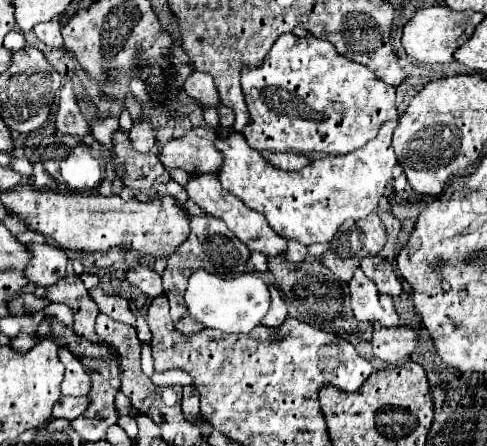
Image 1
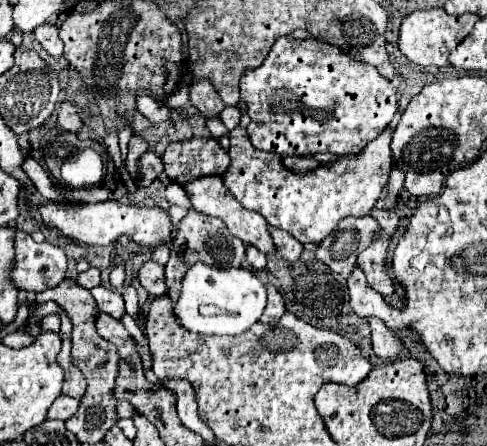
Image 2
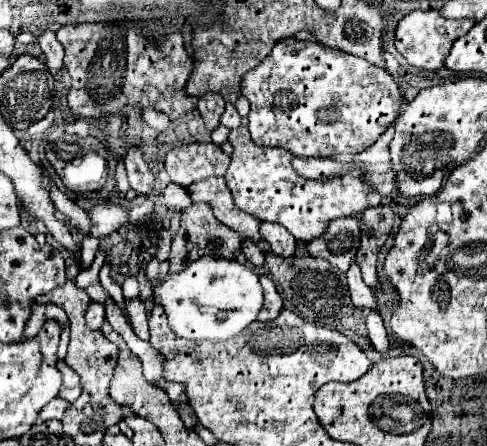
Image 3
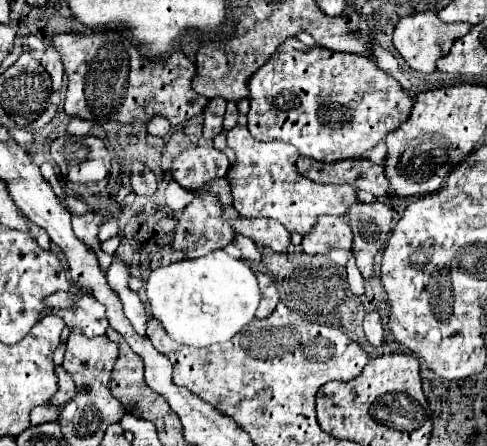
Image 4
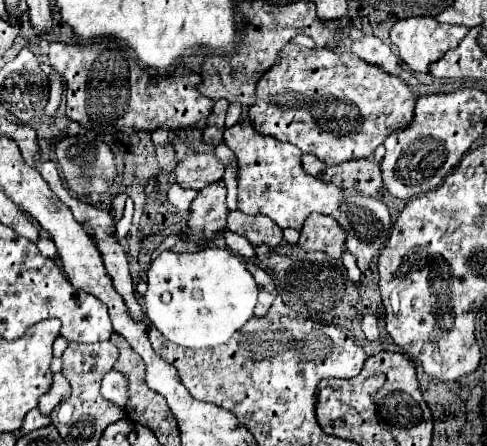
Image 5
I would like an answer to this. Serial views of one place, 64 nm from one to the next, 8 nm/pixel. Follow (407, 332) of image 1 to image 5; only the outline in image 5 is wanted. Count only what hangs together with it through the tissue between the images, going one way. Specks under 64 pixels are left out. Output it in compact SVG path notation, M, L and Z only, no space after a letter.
M364 318L362 320L362 330L364 330L368 340L378 340L380 338L380 334L378 334L378 320L376 318Z

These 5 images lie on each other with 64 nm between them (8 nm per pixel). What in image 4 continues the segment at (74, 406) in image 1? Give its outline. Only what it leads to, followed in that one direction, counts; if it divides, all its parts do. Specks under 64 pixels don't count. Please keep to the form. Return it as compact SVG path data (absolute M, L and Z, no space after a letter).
M44 404L32 410L32 424L42 424L42 422L50 422L58 418L58 406L52 404Z

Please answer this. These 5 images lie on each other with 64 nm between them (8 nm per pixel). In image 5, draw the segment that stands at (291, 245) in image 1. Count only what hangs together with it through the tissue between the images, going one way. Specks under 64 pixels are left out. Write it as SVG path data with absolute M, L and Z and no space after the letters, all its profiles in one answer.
M238 210L228 214L228 230L242 234L254 246L266 244L270 248L276 248L284 240L284 232L268 216L246 216Z

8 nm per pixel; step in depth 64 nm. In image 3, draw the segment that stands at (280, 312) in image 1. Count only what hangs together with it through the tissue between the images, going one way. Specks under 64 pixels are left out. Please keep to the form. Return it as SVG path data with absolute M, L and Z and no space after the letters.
M260 276L260 282L264 288L264 308L260 310L258 320L268 322L268 320L274 320L282 312L282 298L280 298L274 282L268 276Z

